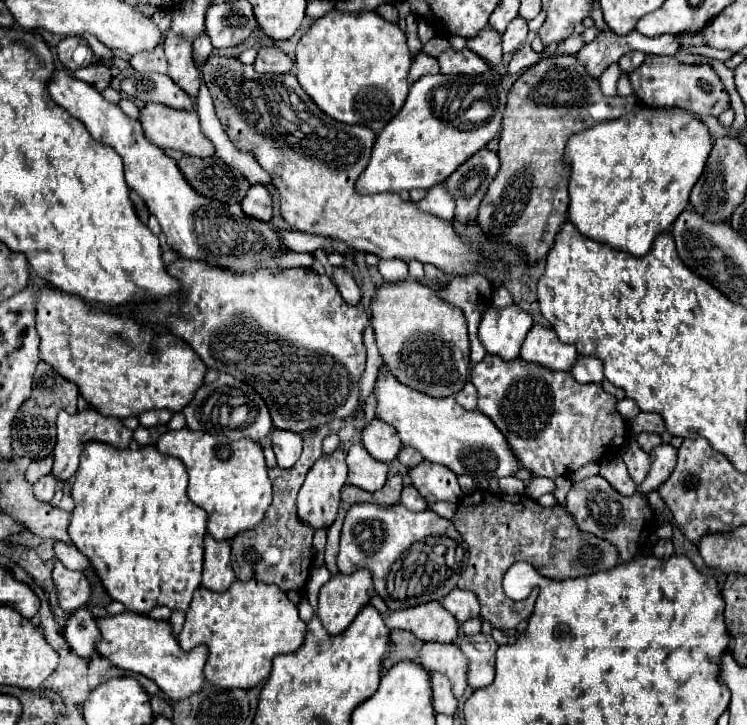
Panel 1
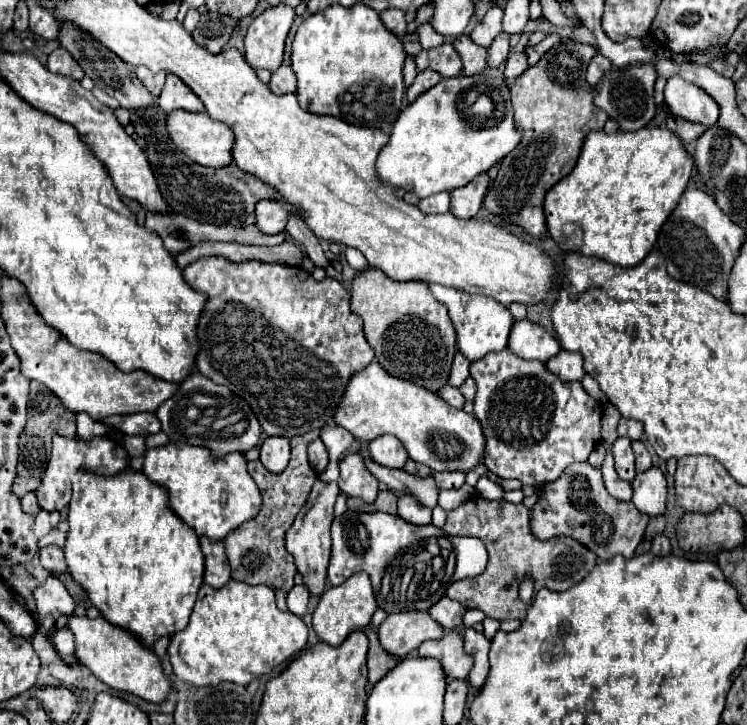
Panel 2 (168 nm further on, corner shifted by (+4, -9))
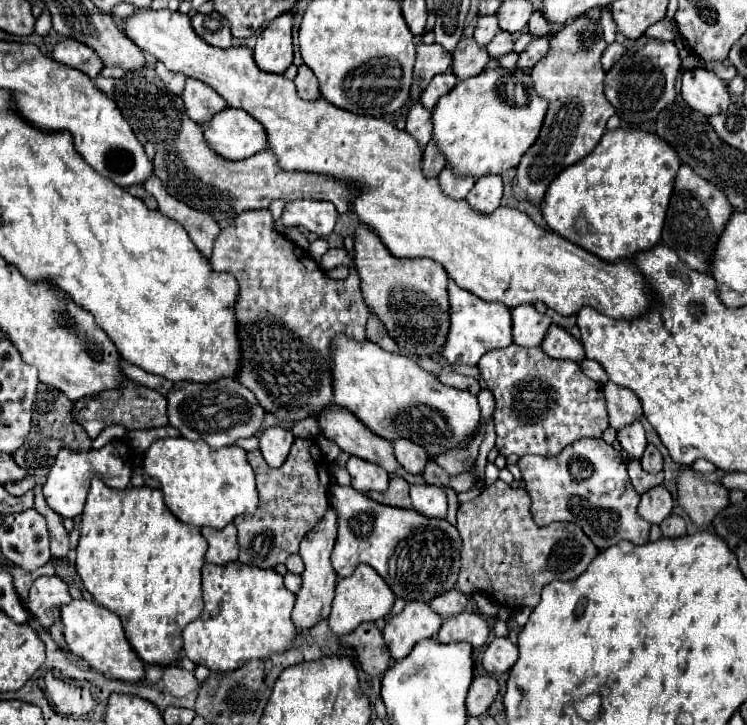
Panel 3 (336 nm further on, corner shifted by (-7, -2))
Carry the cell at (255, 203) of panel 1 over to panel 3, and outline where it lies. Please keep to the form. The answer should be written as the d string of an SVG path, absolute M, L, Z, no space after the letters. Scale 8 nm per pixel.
M291 200L285 202L281 216L283 226L303 226L319 238L327 238L337 222L337 210L331 202L323 200Z

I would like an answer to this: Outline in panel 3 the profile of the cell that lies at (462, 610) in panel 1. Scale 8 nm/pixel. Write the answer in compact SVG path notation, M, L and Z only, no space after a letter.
M449 590L447 594L441 594L439 598L435 598L435 602L429 602L429 606L443 618L453 618L461 614L467 608L467 604L469 604L467 596L459 590Z

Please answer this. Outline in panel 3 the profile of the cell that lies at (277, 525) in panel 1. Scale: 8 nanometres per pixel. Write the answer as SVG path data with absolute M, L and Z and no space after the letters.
M297 438L291 446L289 458L281 468L271 468L259 450L247 452L247 460L257 476L261 502L255 514L243 514L233 522L239 532L239 562L259 568L275 568L277 564L283 564L291 554L299 552L301 538L319 522L319 518L323 518L329 506L329 466L321 450L317 450L315 440L311 438Z

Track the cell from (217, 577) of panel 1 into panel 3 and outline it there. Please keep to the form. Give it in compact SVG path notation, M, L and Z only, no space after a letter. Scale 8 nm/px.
M205 526L203 530L203 536L207 538L209 542L209 550L205 554L207 562L209 564L229 564L229 562L235 562L239 558L239 544L237 544L237 530L235 526L225 526L223 530L215 530L215 528L209 528Z

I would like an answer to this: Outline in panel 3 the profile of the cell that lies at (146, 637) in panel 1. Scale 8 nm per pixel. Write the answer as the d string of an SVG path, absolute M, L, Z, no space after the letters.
M73 600L71 604L61 608L61 620L63 620L63 636L67 642L67 648L85 658L97 672L101 672L107 678L117 678L125 682L143 682L145 680L145 664L137 656L137 652L127 642L125 630L121 626L121 620L111 614L111 610L99 606L97 602L87 600Z

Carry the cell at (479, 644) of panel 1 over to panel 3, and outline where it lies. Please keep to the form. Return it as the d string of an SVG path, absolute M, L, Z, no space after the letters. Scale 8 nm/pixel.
M509 636L493 638L483 654L483 668L489 674L503 674L515 664L517 654L517 646L509 640Z

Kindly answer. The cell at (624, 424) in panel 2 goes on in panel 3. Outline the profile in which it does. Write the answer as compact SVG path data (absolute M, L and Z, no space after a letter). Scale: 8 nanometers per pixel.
M607 382L603 386L607 410L609 410L609 426L615 430L621 430L633 422L637 422L643 416L641 400L627 388L621 388L613 382Z

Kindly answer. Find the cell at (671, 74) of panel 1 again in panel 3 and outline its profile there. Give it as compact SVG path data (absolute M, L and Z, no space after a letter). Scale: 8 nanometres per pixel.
M705 68L683 72L681 96L693 110L705 116L721 114L731 104L731 96L725 82L717 74Z

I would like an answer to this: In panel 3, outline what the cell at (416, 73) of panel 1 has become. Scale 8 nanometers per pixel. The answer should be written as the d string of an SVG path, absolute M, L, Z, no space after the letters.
M453 72L437 74L437 76L429 82L429 86L423 90L423 94L421 94L421 104L423 104L427 110L431 110L431 106L435 106L435 102L437 102L443 94L447 94L447 92L457 84L457 80L459 80L459 78L455 78Z

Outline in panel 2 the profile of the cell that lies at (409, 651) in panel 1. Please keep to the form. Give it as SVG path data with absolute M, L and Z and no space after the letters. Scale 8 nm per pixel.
M364 627L364 633L370 641L370 649L368 649L368 683L374 685L376 681L380 681L396 663L398 659L388 655L380 643L378 643L378 635L372 627Z

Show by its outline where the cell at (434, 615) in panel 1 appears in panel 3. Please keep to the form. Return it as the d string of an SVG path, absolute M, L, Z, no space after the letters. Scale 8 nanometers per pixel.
M409 602L401 614L391 618L383 628L385 644L395 660L405 658L419 640L435 638L443 618L425 602Z

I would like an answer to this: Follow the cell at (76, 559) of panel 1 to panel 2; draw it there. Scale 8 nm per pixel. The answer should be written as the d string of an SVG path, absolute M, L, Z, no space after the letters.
M48 545L48 547L42 547L38 551L40 555L40 565L48 571L54 571L54 573L66 573L66 559L64 559L64 551L56 545Z

